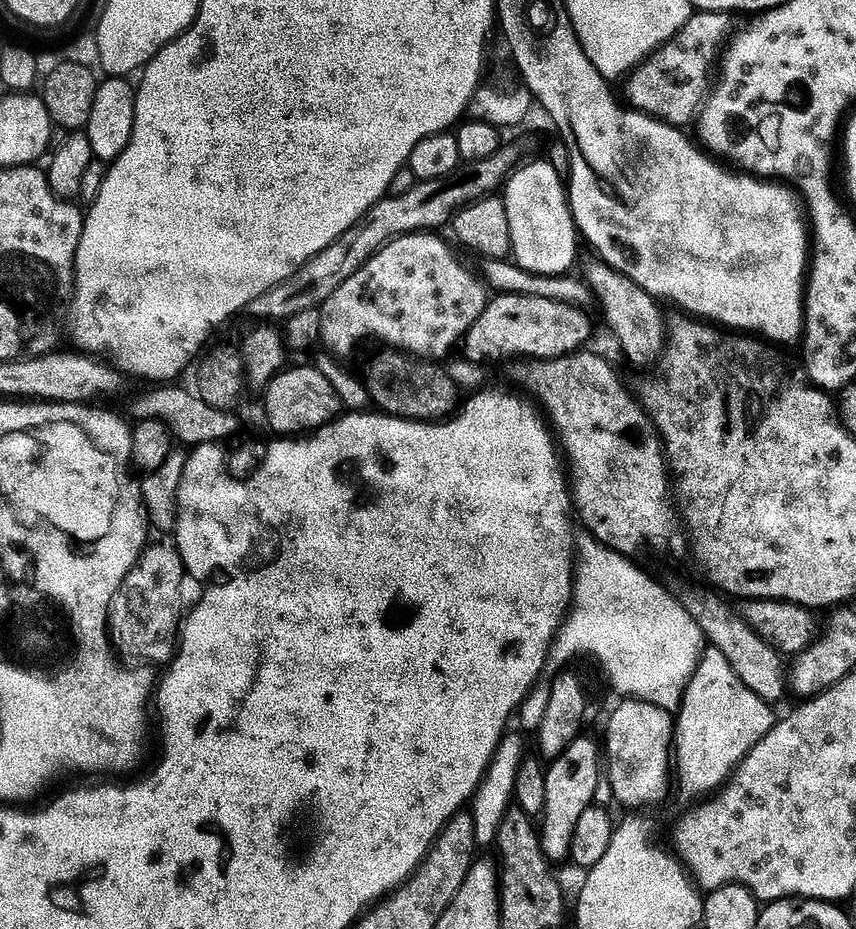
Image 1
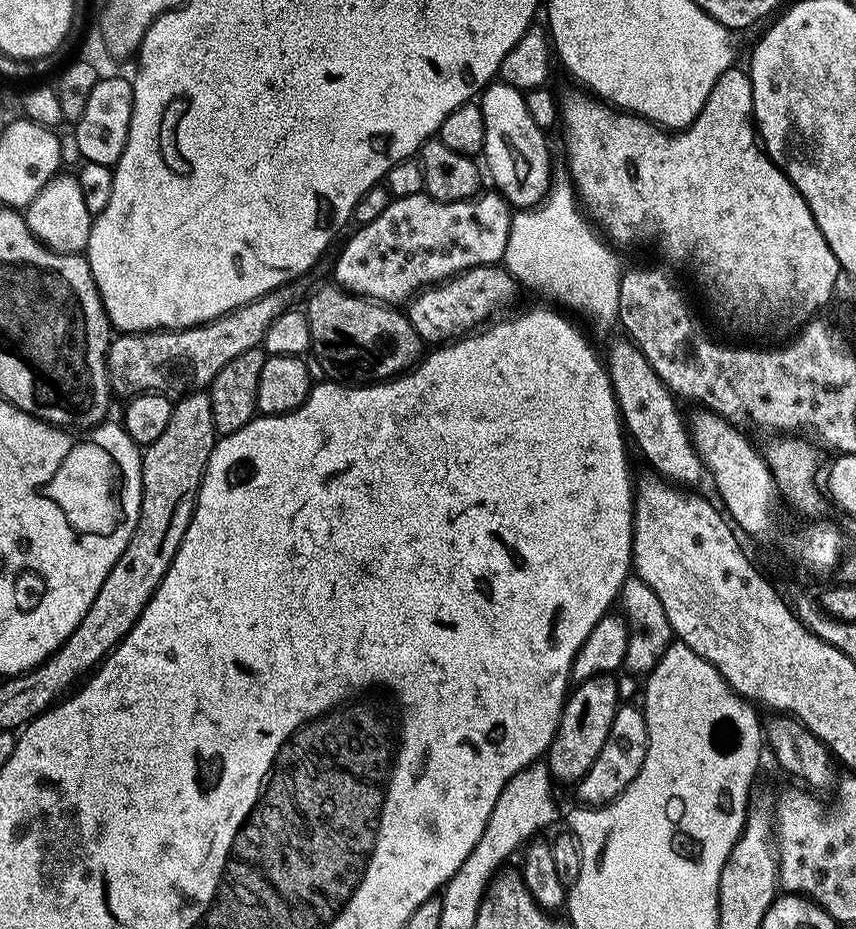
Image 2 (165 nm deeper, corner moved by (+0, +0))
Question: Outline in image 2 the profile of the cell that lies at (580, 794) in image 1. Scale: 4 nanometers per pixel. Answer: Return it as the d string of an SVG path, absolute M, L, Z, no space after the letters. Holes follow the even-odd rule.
M612 674L596 676L593 680L579 685L569 695L556 737L549 746L546 757L553 781L560 783L561 780L564 784L572 784L575 780L583 781L590 774L590 770L594 770L594 762L598 762L598 754L602 754L606 738L610 738L610 726L614 726L616 711L622 707L616 679Z

